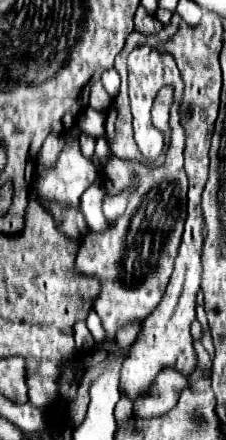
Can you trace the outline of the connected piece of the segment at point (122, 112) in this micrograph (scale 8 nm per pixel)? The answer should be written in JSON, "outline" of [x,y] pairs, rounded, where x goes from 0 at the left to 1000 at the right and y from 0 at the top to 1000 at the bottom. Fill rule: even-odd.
{"outline":[[[553,105],[518,132],[509,132],[509,159],[535,173],[535,200],[527,214],[473,250],[473,282],[465,282],[465,309],[482,318],[482,332],[509,355],[544,364],[606,364],[646,370],[642,359],[624,359],[615,345],[597,341],[597,318],[588,318],[584,259],[571,250],[571,218],[562,218],[562,127],[588,109]]]}

